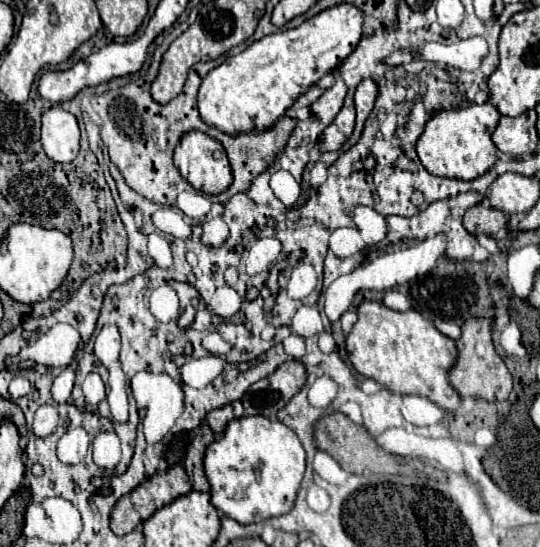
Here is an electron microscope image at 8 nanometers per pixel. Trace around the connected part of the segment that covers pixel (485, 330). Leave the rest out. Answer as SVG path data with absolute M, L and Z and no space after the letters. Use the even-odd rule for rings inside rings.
M470 319L462 327L462 337L456 341L458 361L450 371L450 383L462 397L482 397L486 401L504 401L512 391L512 375L492 343L492 319Z

